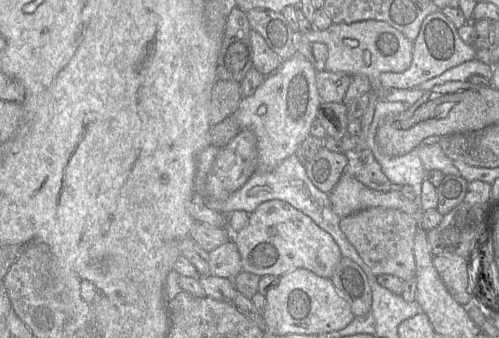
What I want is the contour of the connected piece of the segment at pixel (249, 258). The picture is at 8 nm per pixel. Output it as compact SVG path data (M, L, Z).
M282 200L261 203L249 214L248 224L232 234L241 258L242 271L257 276L280 277L298 268L330 279L341 258L339 246L332 236L321 229L310 217Z

